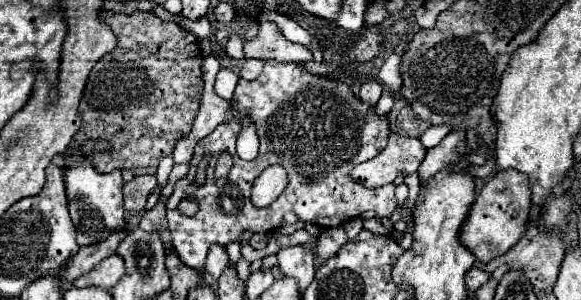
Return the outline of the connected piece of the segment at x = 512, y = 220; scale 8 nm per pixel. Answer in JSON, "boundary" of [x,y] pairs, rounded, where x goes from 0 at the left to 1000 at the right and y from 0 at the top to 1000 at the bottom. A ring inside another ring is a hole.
{"boundary":[[[873,563],[855,583],[859,590],[849,590],[828,630],[818,677],[807,697],[804,730],[790,763],[793,817],[800,817],[800,830],[807,830],[828,877],[842,877],[845,863],[873,843],[893,803],[893,790],[904,777],[914,690],[914,630],[900,577]]]}

